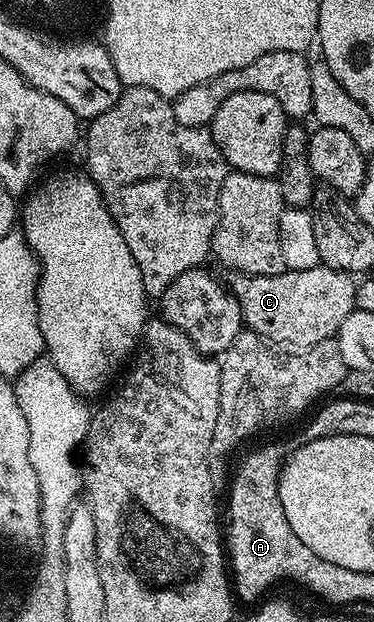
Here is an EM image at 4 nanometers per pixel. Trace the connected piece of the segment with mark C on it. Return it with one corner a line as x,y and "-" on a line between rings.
318,266
307,270
285,270
272,276
246,276
244,272
231,272
228,277
225,284
239,303
244,325
264,340
276,345
287,344
279,346
291,350
312,348
317,342
332,339
338,333
341,322
356,311
357,280
349,272

